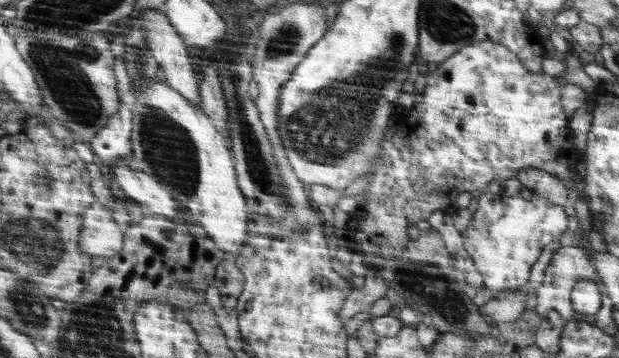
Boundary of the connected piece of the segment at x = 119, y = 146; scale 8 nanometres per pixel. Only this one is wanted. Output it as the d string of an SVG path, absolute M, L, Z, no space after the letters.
M126 104L125 107L121 107L120 113L113 116L111 121L107 123L107 126L99 131L95 138L89 140L91 151L105 163L109 163L121 156L125 157L126 155L132 154L132 143L130 142L132 134L132 113L130 107L130 105Z

